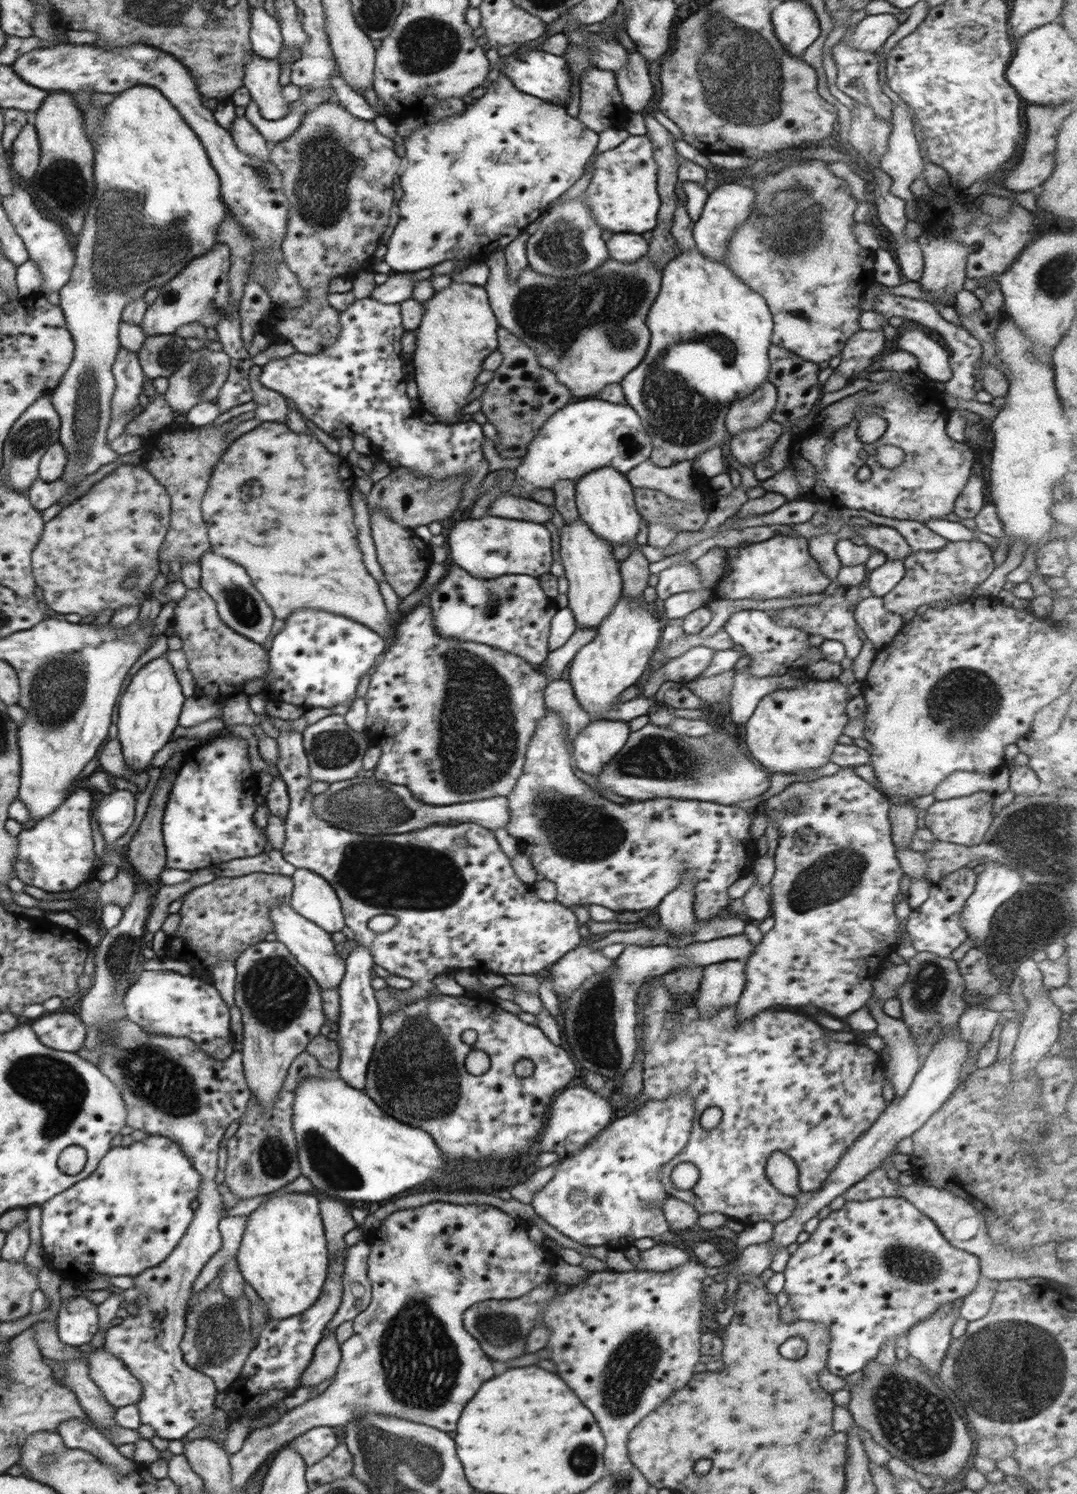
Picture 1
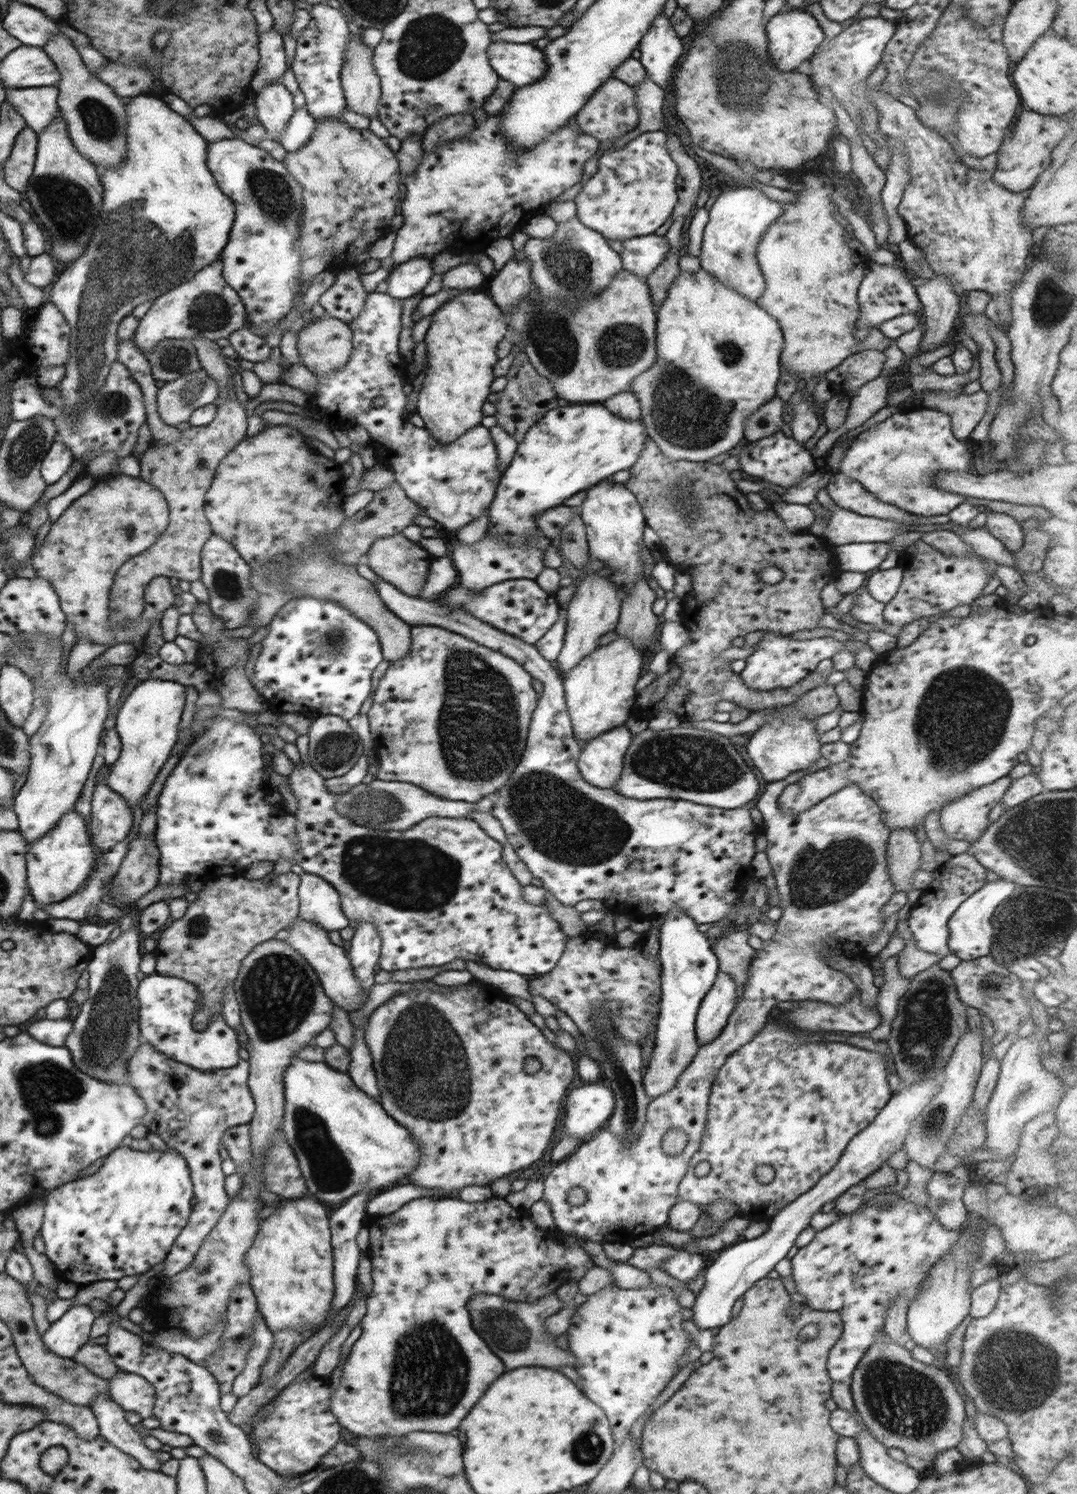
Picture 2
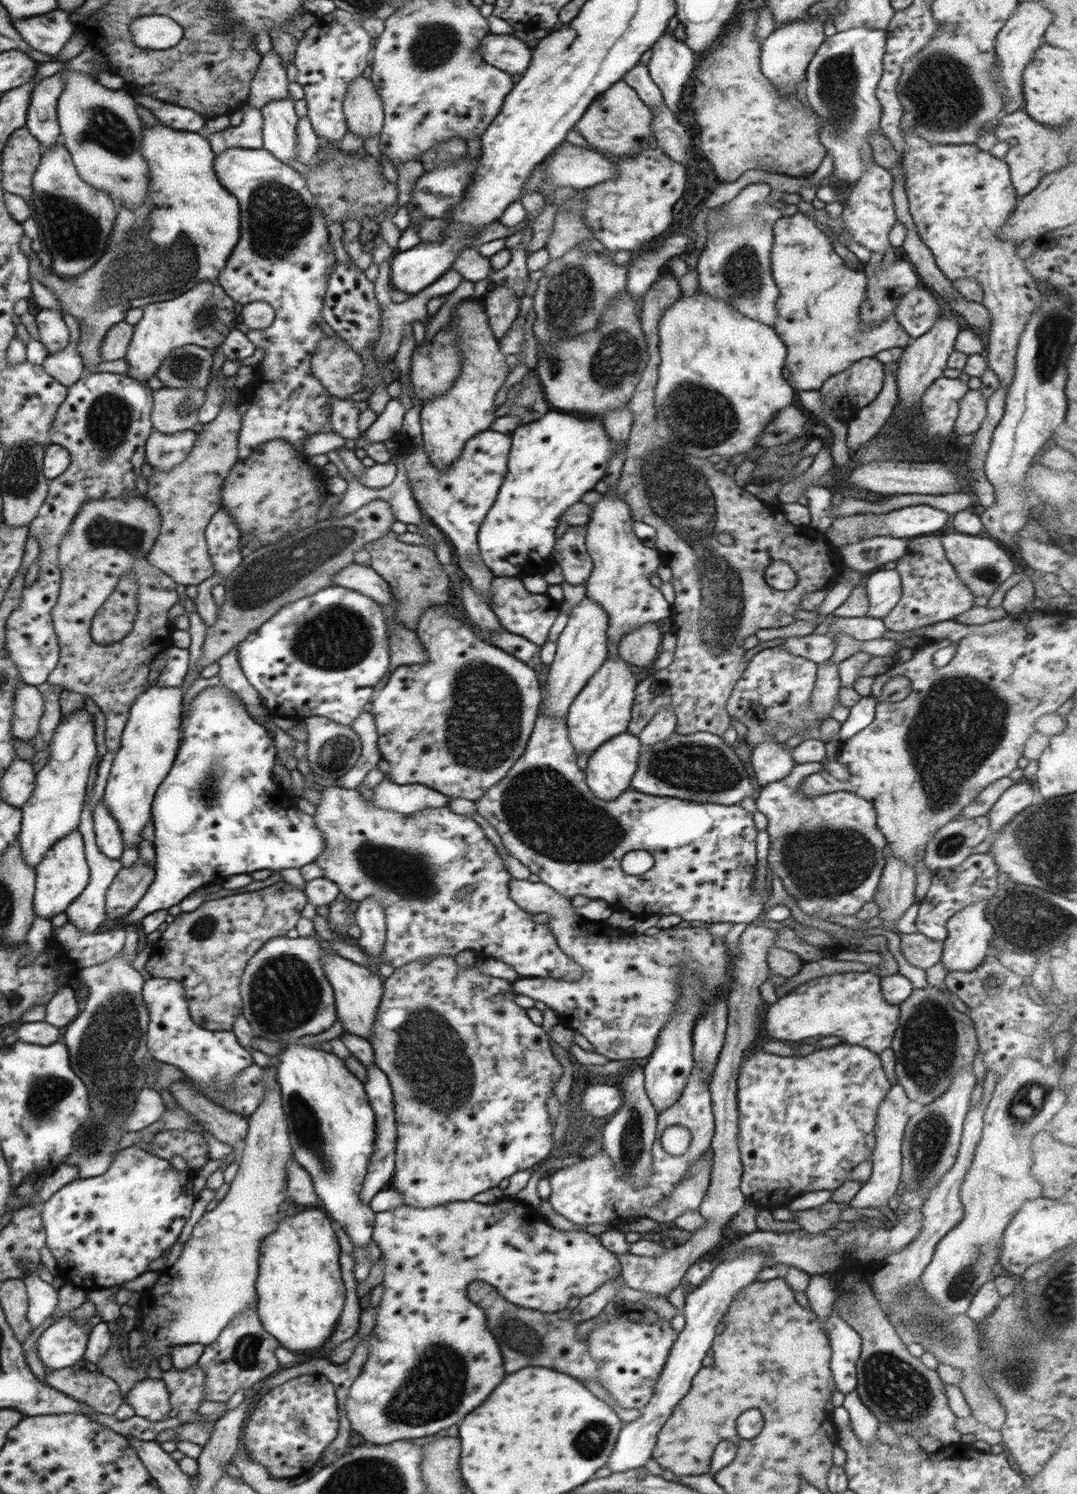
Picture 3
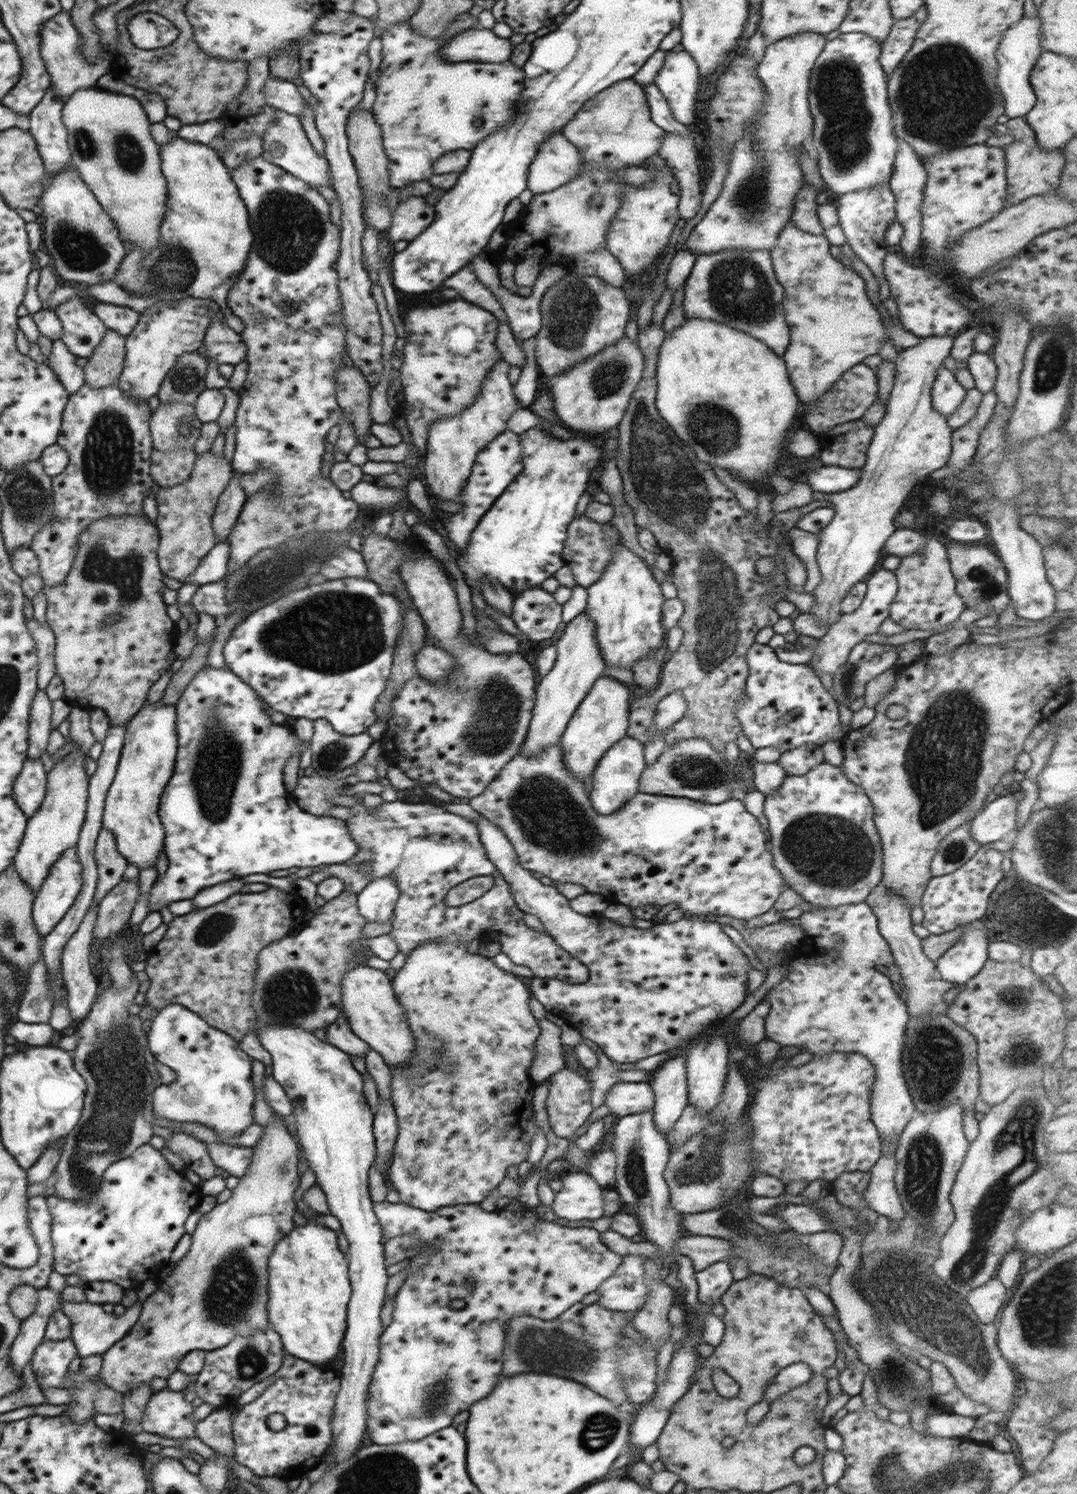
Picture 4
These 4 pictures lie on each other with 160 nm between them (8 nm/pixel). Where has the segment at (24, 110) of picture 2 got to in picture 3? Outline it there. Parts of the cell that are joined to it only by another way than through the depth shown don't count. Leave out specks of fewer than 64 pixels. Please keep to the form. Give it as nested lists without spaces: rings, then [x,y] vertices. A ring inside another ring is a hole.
[[[59,71],[54,76],[43,78],[32,89],[25,128],[28,128],[44,150],[50,150],[62,141],[57,120],[57,105],[63,88],[64,77]]]

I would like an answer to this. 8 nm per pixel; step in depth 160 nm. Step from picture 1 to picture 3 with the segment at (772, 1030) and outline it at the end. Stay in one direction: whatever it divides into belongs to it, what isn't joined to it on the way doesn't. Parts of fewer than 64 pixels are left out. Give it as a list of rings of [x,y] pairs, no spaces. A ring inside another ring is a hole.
[[[842,1043],[842,1046],[818,1050],[818,1054],[814,1052],[800,1058],[780,1058],[756,1050],[748,1060],[744,1059],[738,1070],[736,1099],[740,1121],[738,1146],[743,1164],[740,1188],[748,1201],[773,1211],[775,1206],[788,1204],[801,1193],[834,1191],[842,1186],[855,1166],[870,1160],[876,1145],[874,1127],[878,1107],[891,1086],[878,1056],[868,1048]]]

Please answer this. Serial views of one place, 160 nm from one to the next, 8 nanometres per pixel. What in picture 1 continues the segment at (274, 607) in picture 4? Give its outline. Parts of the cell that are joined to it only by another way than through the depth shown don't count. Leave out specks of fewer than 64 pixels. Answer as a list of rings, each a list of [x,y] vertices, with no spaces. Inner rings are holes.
[[[298,610],[294,612],[281,632],[272,639],[272,648],[268,650],[269,673],[265,676],[268,684],[264,692],[267,698],[277,702],[288,702],[303,708],[332,708],[337,704],[350,703],[356,700],[356,687],[364,674],[375,668],[376,658],[384,654],[389,642],[377,632],[366,626],[349,620],[344,616],[336,616],[330,612],[316,610]]]

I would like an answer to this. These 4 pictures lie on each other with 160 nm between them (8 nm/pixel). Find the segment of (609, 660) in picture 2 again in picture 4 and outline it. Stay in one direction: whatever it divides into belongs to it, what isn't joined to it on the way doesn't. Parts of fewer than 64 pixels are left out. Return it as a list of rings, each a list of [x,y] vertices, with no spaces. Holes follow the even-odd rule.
[[[610,676],[596,679],[580,706],[574,711],[560,740],[563,761],[578,780],[583,782],[590,778],[604,753],[627,736],[630,705],[630,690],[626,688],[626,684]]]

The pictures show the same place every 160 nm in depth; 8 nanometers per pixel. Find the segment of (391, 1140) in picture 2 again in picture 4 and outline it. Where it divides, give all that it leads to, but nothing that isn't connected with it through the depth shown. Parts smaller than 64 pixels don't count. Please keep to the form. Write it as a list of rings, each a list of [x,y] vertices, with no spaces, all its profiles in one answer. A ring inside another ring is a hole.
[[[266,1025],[258,1028],[258,1034],[262,1046],[271,1054],[273,1065],[271,1077],[281,1084],[288,1099],[292,1101],[291,1119],[296,1122],[296,1135],[300,1139],[297,1142],[303,1150],[303,1157],[316,1176],[315,1182],[319,1184],[322,1193],[328,1199],[329,1213],[340,1221],[343,1233],[349,1242],[346,1256],[349,1261],[351,1297],[347,1306],[347,1329],[342,1342],[345,1363],[339,1371],[341,1387],[336,1395],[335,1413],[331,1420],[333,1442],[326,1450],[328,1452],[332,1448],[334,1451],[337,1457],[335,1465],[351,1457],[360,1448],[362,1438],[366,1436],[367,1390],[379,1357],[380,1338],[384,1330],[380,1315],[389,1277],[384,1266],[382,1227],[372,1208],[369,1194],[369,1168],[373,1166],[376,1150],[373,1130],[374,1112],[363,1094],[364,1080],[354,1068],[347,1052],[336,1048],[332,1043],[321,1041],[312,1031],[304,1030],[299,1026]]]

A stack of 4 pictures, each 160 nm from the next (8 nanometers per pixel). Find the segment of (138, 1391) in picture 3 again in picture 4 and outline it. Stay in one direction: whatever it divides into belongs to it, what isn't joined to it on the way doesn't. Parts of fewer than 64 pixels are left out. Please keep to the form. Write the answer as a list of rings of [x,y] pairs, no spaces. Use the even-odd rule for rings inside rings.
[[[168,1387],[158,1392],[153,1392],[146,1403],[146,1410],[139,1428],[166,1438],[185,1439],[196,1437],[195,1424],[198,1421],[193,1421],[192,1411],[194,1407],[184,1399],[184,1395],[184,1391],[172,1391]]]

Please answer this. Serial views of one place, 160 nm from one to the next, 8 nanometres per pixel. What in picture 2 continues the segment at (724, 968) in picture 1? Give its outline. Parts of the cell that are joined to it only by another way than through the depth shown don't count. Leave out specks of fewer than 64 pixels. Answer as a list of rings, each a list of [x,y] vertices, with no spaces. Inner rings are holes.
[[[719,970],[696,1015],[695,1035],[700,1046],[712,1042],[722,1032],[737,999],[737,984],[734,979]]]

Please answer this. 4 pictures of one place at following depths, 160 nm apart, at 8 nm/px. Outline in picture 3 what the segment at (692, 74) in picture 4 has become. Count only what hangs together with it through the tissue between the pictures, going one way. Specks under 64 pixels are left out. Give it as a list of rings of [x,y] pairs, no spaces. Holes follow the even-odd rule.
[[[666,32],[651,46],[652,56],[647,62],[649,75],[659,86],[667,108],[675,115],[678,104],[688,93],[686,84],[696,68],[696,54],[684,42]]]

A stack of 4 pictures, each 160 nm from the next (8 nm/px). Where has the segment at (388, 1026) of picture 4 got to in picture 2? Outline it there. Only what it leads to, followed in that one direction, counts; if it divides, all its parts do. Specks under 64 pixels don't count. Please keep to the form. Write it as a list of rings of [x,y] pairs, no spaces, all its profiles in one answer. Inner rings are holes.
[[[298,918],[292,921],[288,928],[286,941],[296,951],[298,951],[309,965],[316,971],[317,977],[321,982],[324,994],[331,998],[334,1005],[345,1008],[348,1012],[358,1010],[366,1002],[365,992],[360,986],[359,980],[354,976],[350,959],[346,955],[344,948],[334,945],[328,938],[325,929],[320,929],[317,925],[309,921]]]

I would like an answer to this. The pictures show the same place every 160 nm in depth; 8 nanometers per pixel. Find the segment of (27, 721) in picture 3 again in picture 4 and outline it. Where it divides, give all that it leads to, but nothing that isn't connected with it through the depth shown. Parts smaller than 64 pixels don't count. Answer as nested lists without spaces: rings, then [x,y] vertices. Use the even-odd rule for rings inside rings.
[[[37,690],[30,709],[30,728],[28,728],[27,756],[40,759],[48,744],[52,729],[52,701],[44,690]]]

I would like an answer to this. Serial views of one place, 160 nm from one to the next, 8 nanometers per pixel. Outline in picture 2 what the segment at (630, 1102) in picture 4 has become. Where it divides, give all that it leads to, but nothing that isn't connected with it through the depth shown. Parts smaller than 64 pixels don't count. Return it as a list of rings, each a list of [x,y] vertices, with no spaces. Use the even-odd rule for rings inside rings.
[[[588,1083],[572,1090],[564,1108],[564,1134],[588,1140],[592,1132],[608,1123],[615,1107],[614,1094],[607,1085]]]

